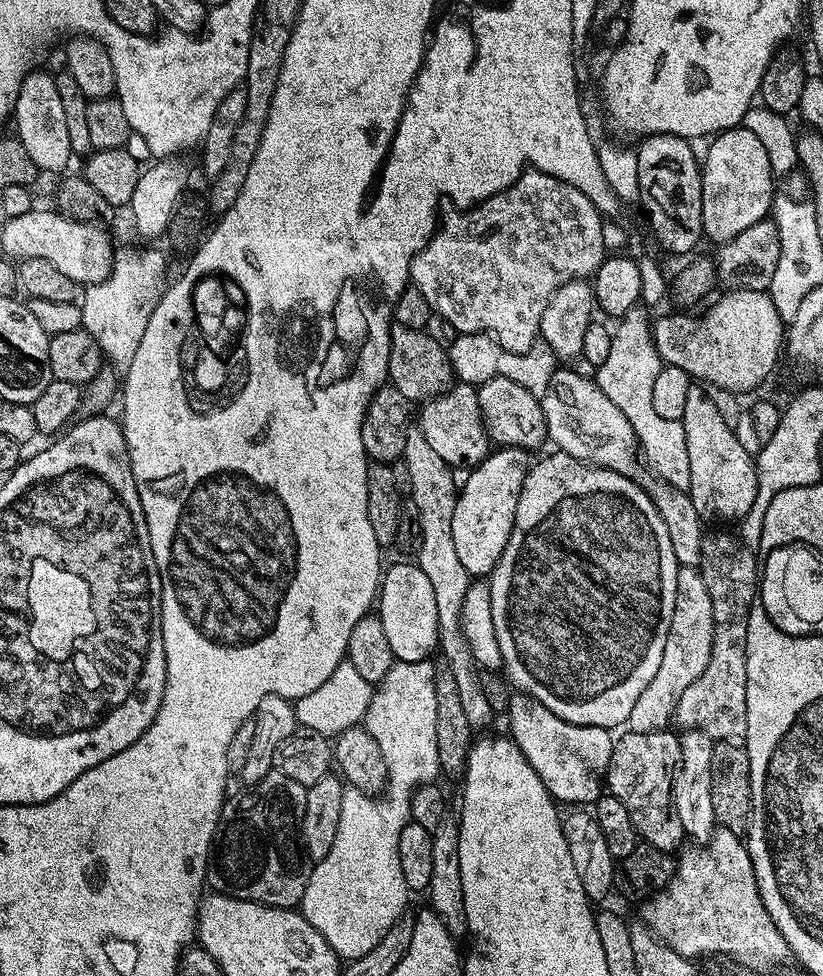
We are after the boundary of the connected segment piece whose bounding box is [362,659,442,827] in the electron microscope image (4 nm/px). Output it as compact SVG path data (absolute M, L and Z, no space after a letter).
M426 659L418 662L396 662L393 663L392 669L386 674L386 678L382 678L379 684L375 685L372 701L370 706L366 710L362 721L362 727L369 732L374 734L374 742L378 742L378 746L382 749L382 754L386 758L386 770L388 771L388 783L386 787L391 790L391 792L400 792L404 794L404 808L400 808L400 818L396 822L396 826L405 827L409 821L412 819L412 795L416 788L422 787L423 784L431 784L437 779L436 775L441 775L442 769L440 767L440 759L438 758L438 733L437 733L437 707L438 698L434 694L434 678L436 677L437 665L433 663L431 659Z

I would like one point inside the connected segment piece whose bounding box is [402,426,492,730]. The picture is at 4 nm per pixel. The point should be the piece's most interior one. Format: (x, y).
(433, 491)

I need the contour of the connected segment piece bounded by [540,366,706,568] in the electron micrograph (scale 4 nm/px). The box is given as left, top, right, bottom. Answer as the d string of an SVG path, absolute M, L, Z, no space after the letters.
M557 367L555 374L552 375L546 386L546 390L540 396L540 405L544 411L546 426L548 427L548 440L551 443L556 443L555 447L559 451L565 452L570 458L582 461L583 464L590 464L594 468L609 468L618 474L629 476L631 480L635 480L654 502L662 522L666 522L666 534L670 534L670 546L674 546L674 558L680 564L680 567L697 567L702 558L702 542L706 535L706 529L704 529L706 524L705 521L700 519L698 511L694 510L689 493L680 491L666 481L658 480L652 475L651 471L642 463L642 456L636 443L636 435L626 418L626 414L622 414L622 410L618 410L618 406L614 406L614 402L610 398L606 398L606 394L597 386L591 375L583 376L582 373L571 372L568 368L571 367Z

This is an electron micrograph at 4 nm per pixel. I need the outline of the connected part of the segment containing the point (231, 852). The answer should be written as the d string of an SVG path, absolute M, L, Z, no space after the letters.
M273 770L241 796L225 803L208 857L207 887L221 896L253 900L275 908L295 909L306 890L310 860L299 834L308 790Z

